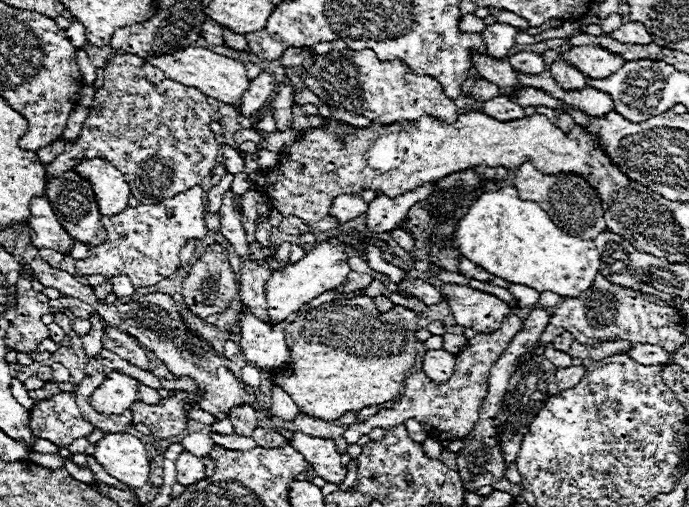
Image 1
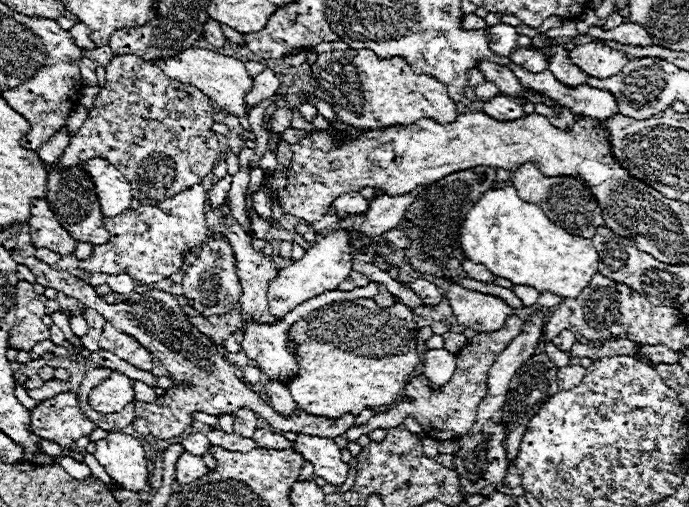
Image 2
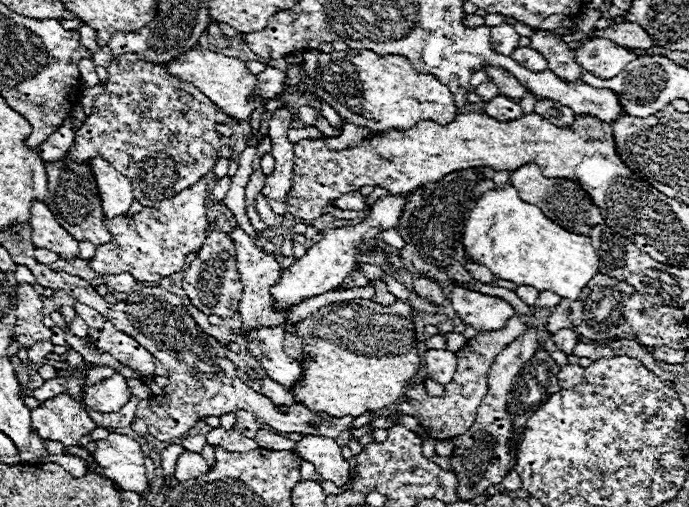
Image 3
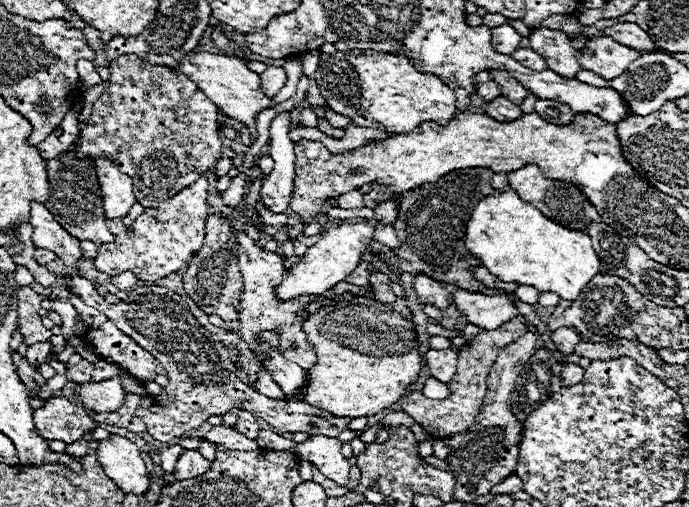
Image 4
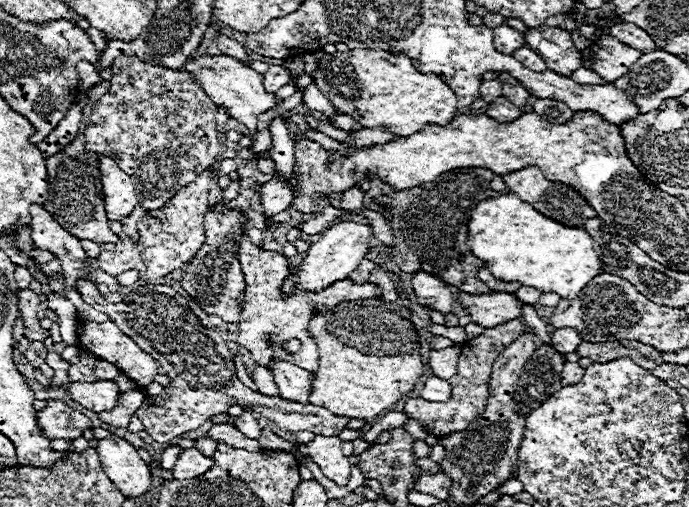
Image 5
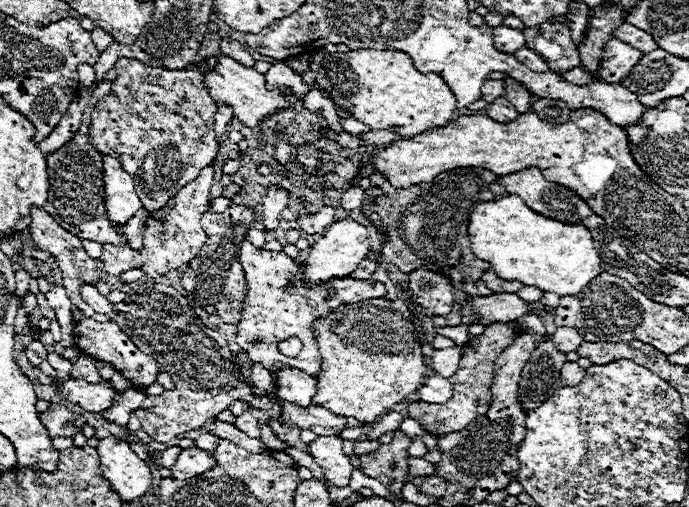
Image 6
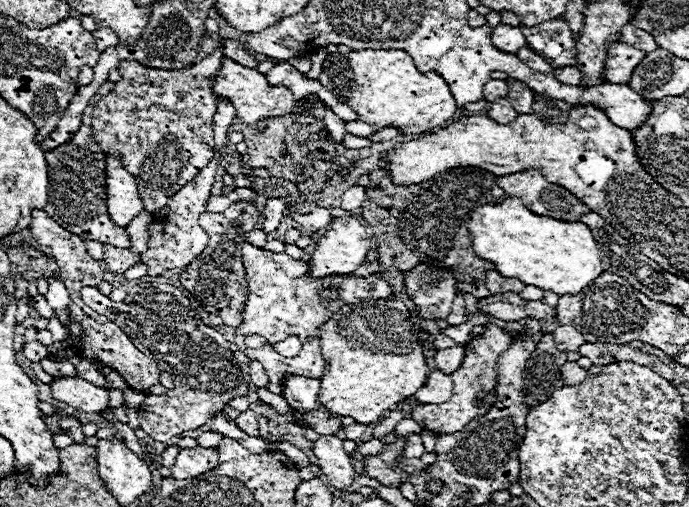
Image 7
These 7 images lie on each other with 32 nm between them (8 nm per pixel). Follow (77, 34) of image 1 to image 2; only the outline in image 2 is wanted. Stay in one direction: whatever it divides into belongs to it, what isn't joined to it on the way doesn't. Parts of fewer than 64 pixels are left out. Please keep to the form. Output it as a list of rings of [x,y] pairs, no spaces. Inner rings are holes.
[[[78,22],[78,24],[74,24],[70,30],[70,36],[72,36],[72,40],[80,46],[80,48],[96,48],[94,46],[94,42],[90,40],[90,30],[82,24],[82,22]]]

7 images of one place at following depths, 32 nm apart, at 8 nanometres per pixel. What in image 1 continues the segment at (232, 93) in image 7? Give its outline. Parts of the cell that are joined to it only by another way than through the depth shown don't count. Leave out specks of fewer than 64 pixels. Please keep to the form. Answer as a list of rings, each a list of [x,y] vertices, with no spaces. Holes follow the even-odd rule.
[[[188,46],[188,48],[176,50],[174,54],[156,54],[156,56],[148,56],[146,62],[152,64],[152,66],[156,66],[156,68],[160,68],[160,70],[166,74],[166,78],[170,78],[170,80],[174,80],[174,82],[182,82],[184,86],[192,86],[192,88],[200,90],[202,94],[206,94],[206,96],[210,96],[210,98],[216,98],[216,100],[220,100],[220,102],[232,104],[232,106],[236,106],[236,110],[238,110],[238,106],[240,106],[242,92],[244,92],[244,90],[248,88],[248,84],[250,84],[248,78],[246,78],[246,74],[244,74],[244,72],[246,72],[244,64],[240,64],[240,62],[236,62],[236,60],[232,60],[232,58],[220,56],[220,54],[216,54],[216,52],[212,52],[212,50],[206,50],[206,48]]]

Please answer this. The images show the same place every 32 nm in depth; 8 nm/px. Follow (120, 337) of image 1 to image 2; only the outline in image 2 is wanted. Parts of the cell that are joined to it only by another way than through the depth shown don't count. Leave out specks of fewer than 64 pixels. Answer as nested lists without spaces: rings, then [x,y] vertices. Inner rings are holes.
[[[104,324],[104,332],[100,338],[100,348],[116,354],[118,358],[126,360],[128,364],[150,372],[152,370],[152,356],[146,348],[142,348],[132,336],[116,330],[112,324]]]

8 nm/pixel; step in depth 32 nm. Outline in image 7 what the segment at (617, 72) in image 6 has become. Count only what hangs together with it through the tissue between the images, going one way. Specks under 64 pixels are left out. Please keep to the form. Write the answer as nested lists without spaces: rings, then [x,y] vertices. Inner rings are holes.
[[[612,42],[606,52],[606,70],[604,80],[610,84],[626,84],[634,66],[644,58],[642,50],[636,50],[624,42]]]

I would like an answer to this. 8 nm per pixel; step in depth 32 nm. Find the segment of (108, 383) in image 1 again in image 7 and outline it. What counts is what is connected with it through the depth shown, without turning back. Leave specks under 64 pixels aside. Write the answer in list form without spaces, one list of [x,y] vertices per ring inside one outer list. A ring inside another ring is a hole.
[[[54,378],[52,396],[60,402],[66,402],[68,406],[80,408],[82,412],[102,412],[108,408],[108,390],[98,388],[82,378]]]

